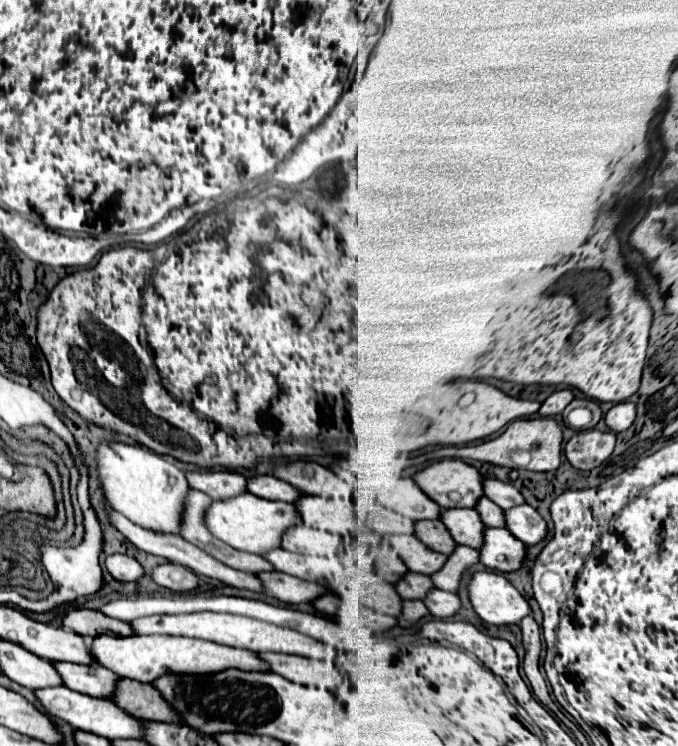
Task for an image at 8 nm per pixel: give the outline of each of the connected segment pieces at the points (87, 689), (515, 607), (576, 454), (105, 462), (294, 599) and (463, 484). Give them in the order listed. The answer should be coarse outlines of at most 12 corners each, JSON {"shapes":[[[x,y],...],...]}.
{"shapes":[[[52,662],[66,688],[110,698],[118,680],[102,666]],[[474,572],[468,598],[488,624],[518,624],[528,602],[500,572]],[[574,434],[564,454],[574,468],[592,470],[612,454],[616,434]],[[102,440],[96,468],[114,510],[178,534],[188,482],[140,446]],[[256,572],[280,602],[300,604],[324,594],[324,586],[288,574]],[[432,462],[412,480],[442,508],[472,508],[480,472]]]}

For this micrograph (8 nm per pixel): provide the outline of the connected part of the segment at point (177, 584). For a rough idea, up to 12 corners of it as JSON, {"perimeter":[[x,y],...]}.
{"perimeter":[[180,564],[154,566],[148,576],[174,592],[194,590],[198,578]]}

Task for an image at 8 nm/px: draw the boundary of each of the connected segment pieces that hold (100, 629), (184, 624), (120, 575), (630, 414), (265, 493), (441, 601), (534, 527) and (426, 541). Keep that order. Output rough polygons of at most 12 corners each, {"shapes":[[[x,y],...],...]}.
{"shapes":[[[86,608],[68,610],[62,626],[86,638],[130,636],[128,622]],[[162,614],[134,634],[202,638],[252,652],[326,658],[326,646],[246,616]],[[106,556],[106,568],[120,582],[144,574],[132,556]],[[612,406],[604,422],[612,432],[624,432],[636,418],[636,406]],[[274,476],[248,478],[248,492],[266,500],[296,502],[300,492]],[[432,588],[422,598],[434,618],[460,608],[456,594]],[[528,504],[504,510],[506,530],[526,546],[546,536]],[[440,520],[414,522],[414,536],[430,550],[452,552],[446,526]]]}

